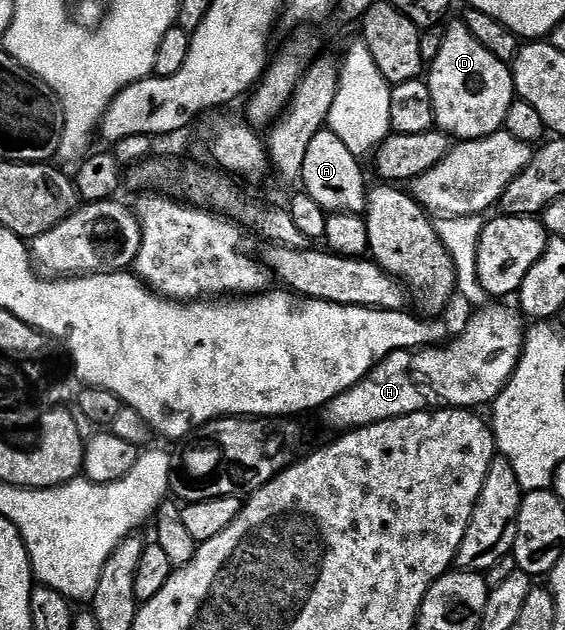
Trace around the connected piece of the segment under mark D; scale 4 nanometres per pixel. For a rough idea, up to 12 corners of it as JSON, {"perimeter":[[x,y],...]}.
{"perimeter":[[445,26],[428,65],[434,124],[451,139],[499,132],[514,74]]}

